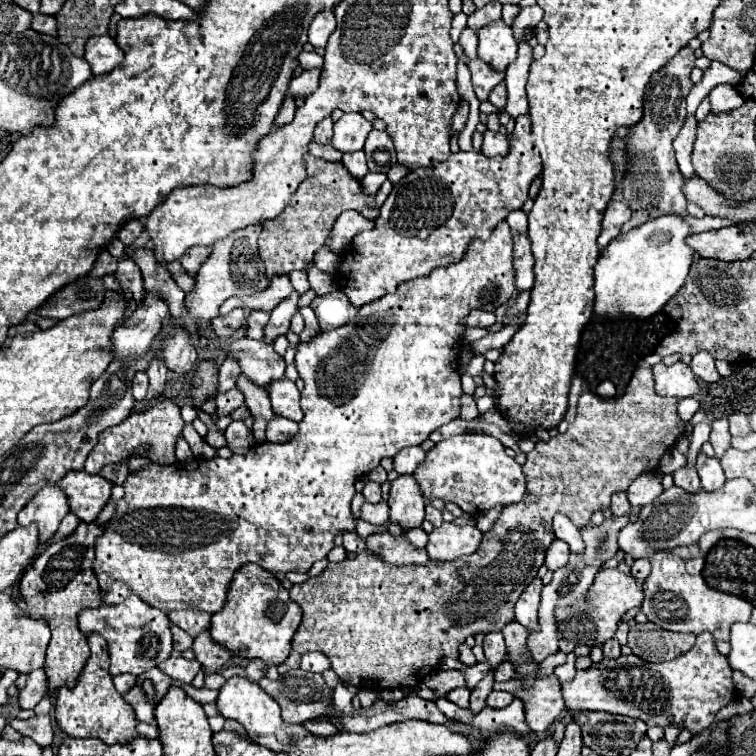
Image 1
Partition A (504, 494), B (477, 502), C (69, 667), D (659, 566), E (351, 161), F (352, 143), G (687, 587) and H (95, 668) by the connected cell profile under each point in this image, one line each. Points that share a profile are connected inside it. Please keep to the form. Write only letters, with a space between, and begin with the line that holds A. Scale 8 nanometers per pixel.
A B
C
D G
E
F
H

